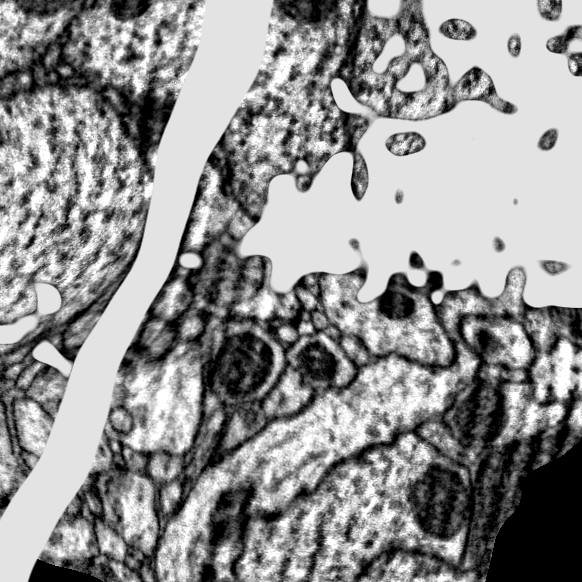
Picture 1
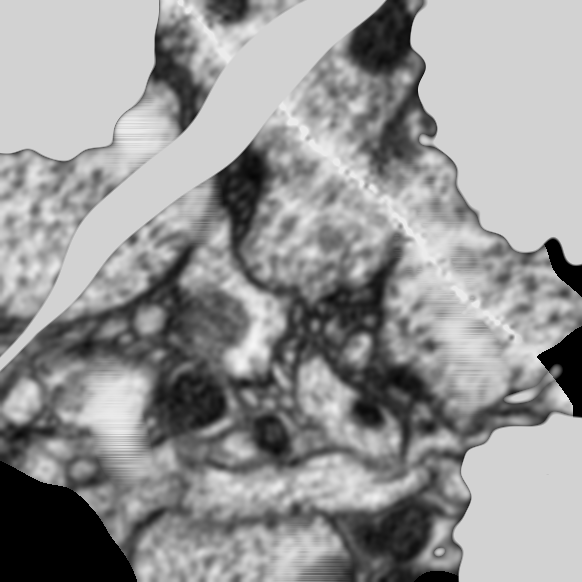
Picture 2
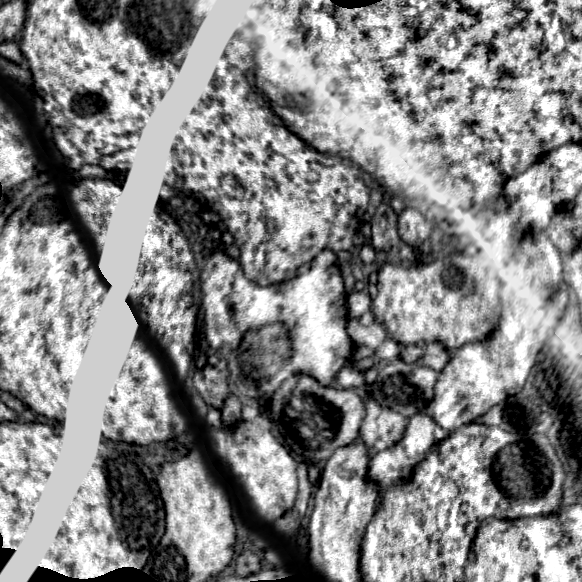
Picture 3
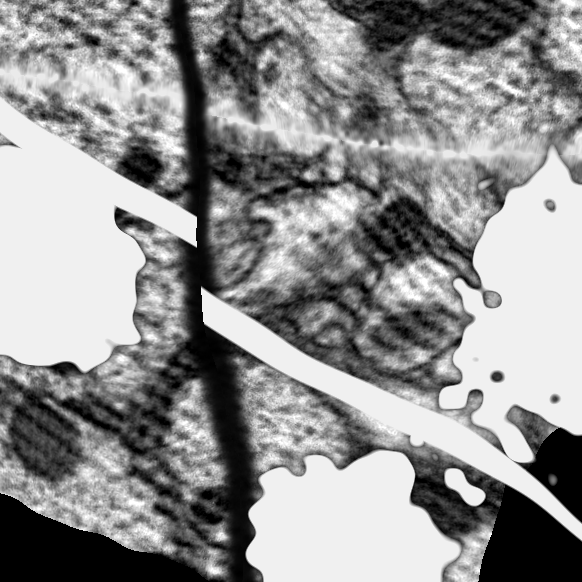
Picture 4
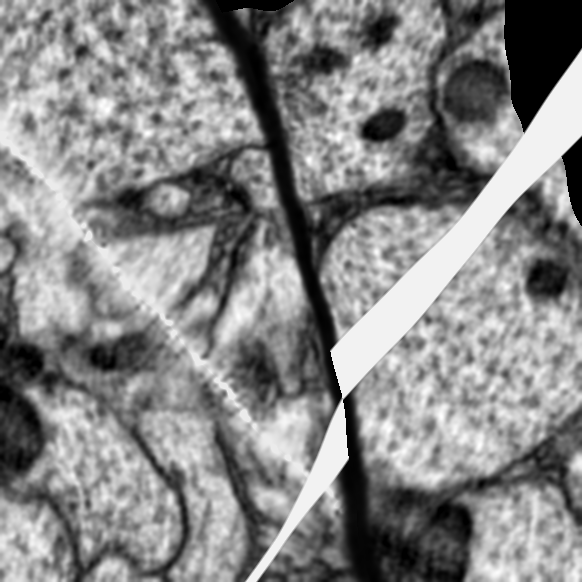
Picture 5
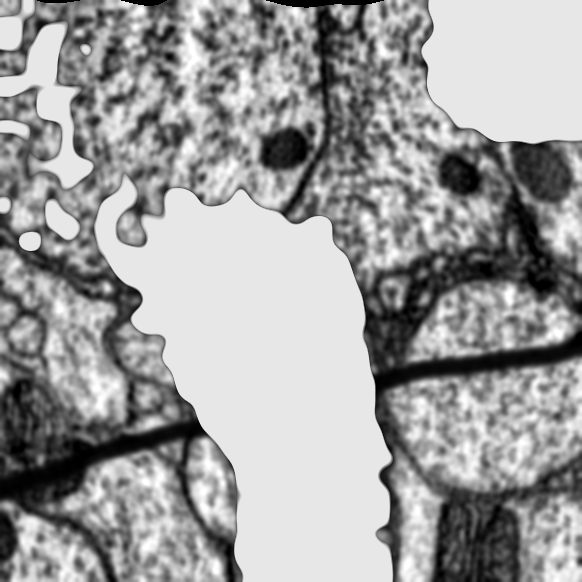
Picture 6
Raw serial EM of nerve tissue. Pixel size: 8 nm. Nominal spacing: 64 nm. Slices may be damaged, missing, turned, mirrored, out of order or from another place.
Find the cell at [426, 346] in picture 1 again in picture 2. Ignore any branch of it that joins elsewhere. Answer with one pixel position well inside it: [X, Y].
[360, 424]

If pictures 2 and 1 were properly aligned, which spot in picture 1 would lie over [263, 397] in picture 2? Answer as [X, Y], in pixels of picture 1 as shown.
[301, 326]

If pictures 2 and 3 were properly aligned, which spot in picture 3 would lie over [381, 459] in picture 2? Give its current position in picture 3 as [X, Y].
[492, 333]

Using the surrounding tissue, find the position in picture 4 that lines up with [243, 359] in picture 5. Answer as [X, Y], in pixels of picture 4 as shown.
[365, 220]

